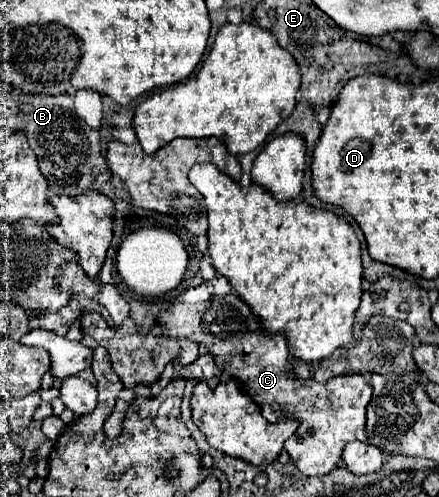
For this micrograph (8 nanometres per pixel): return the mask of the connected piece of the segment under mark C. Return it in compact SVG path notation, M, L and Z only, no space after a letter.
M228 293L228 295L212 295L206 303L202 305L186 305L186 303L174 303L170 305L158 319L164 325L164 335L172 335L172 337L192 337L198 343L206 345L206 351L214 355L216 365L220 369L226 367L226 371L236 377L244 389L248 391L248 395L260 405L264 417L268 421L276 421L280 415L286 417L294 417L300 421L300 427L296 429L296 433L292 437L288 437L286 441L286 451L290 453L292 463L308 477L312 475L326 475L330 471L334 471L336 467L340 467L342 463L342 451L344 445L350 441L366 441L368 433L366 433L366 405L372 397L372 387L370 383L358 375L338 375L332 377L328 383L310 383L310 385L300 385L300 379L292 373L292 365L288 361L288 345L286 345L286 337L282 333L272 333L268 335L260 325L260 317L252 313L252 309L248 309L248 303L240 299L240 295L236 293Z

